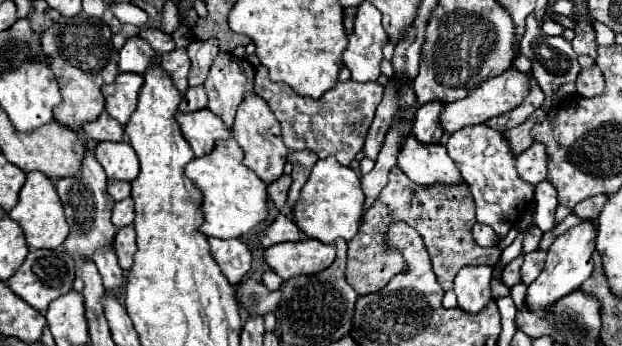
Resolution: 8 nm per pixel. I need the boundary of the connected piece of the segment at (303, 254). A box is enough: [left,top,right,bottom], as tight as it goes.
[264,238,336,280]

